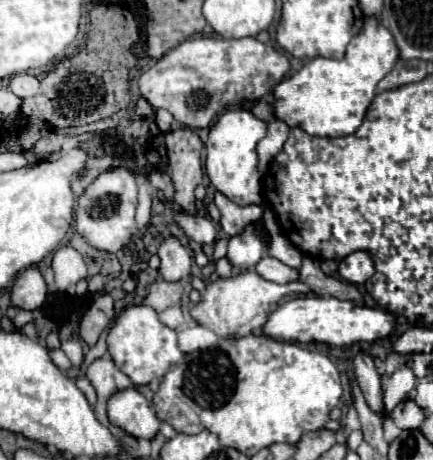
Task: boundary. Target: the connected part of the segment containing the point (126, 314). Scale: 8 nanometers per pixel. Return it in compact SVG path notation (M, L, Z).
M126 307L116 319L114 327L108 333L108 353L112 355L116 367L126 373L134 385L148 385L152 379L160 379L168 373L170 365L184 359L184 353L178 349L176 331L162 325L158 313L152 307Z

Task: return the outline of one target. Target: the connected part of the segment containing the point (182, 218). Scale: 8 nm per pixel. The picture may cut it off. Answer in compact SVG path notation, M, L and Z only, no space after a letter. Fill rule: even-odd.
M180 211L176 217L178 225L184 229L188 237L192 237L200 245L214 245L218 241L218 229L212 219L202 217L202 215L190 215Z

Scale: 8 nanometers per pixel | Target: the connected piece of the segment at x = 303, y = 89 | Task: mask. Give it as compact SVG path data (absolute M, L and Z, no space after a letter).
M370 15L364 19L364 27L350 41L344 59L316 57L308 61L290 79L284 79L274 87L274 113L290 127L300 127L308 135L316 137L344 137L352 135L362 121L376 97L376 87L386 73L392 71L400 59L400 49L392 33L380 23L378 17Z

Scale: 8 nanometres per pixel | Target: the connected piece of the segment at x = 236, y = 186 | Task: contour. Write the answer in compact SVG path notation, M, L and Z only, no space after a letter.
M230 109L210 127L206 141L206 173L212 185L238 205L262 203L256 143L266 135L266 127L268 125L256 119L248 109Z

